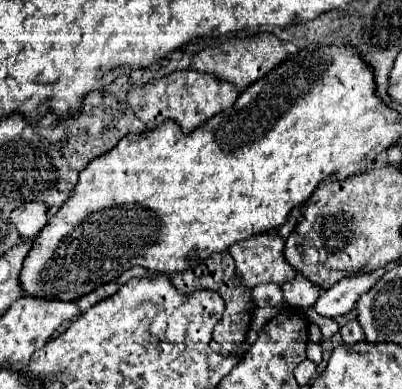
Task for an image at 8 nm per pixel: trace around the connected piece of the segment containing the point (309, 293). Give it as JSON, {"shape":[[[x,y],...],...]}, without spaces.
{"shape":[[[296,275],[292,281],[286,281],[280,285],[284,301],[292,307],[300,307],[300,309],[308,309],[312,307],[312,303],[316,303],[318,295],[322,293],[320,287],[312,287],[312,283],[308,283],[304,277]]]}

